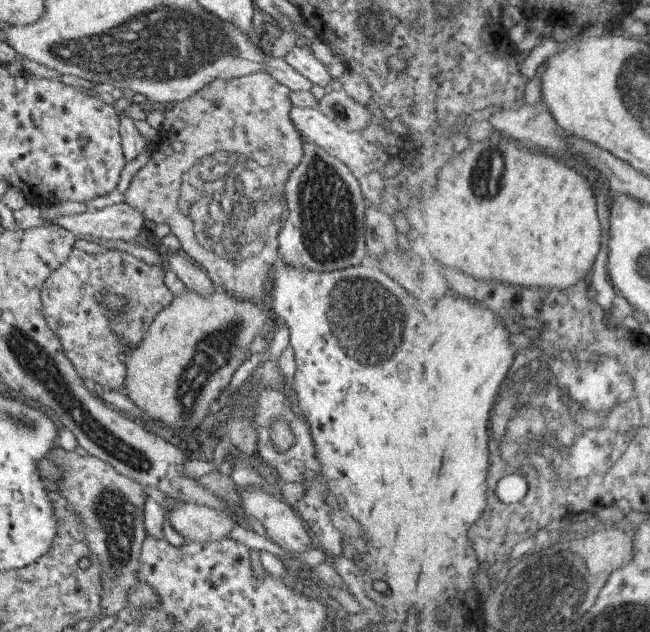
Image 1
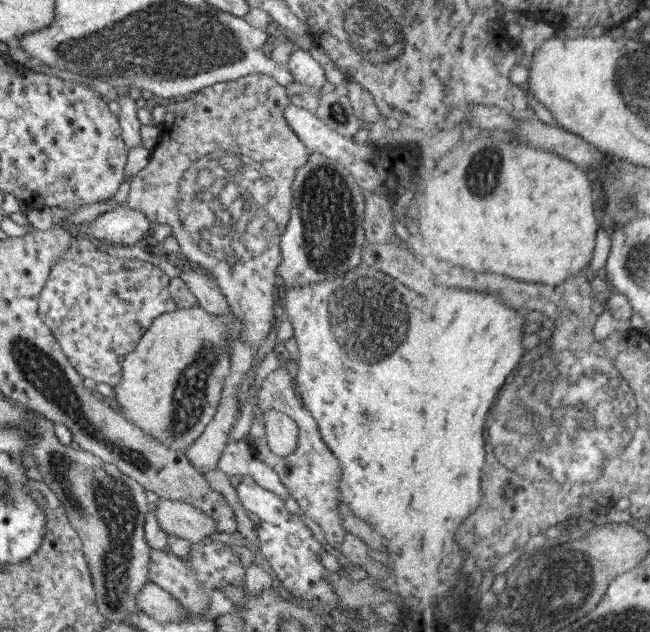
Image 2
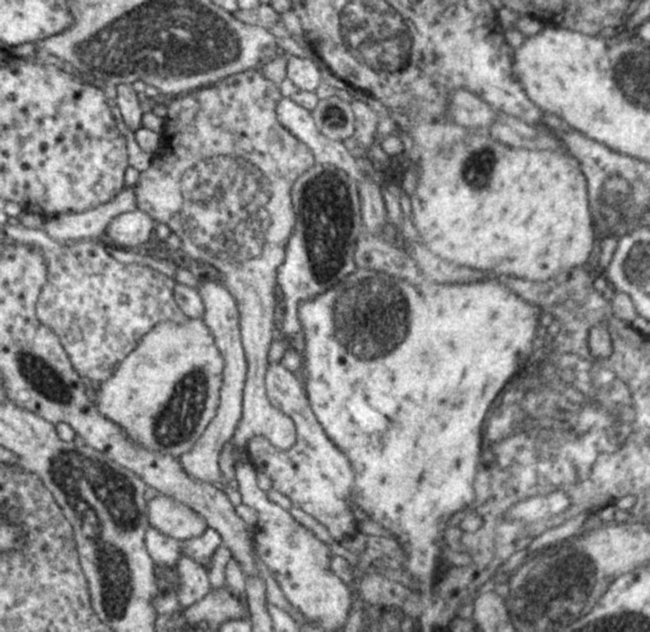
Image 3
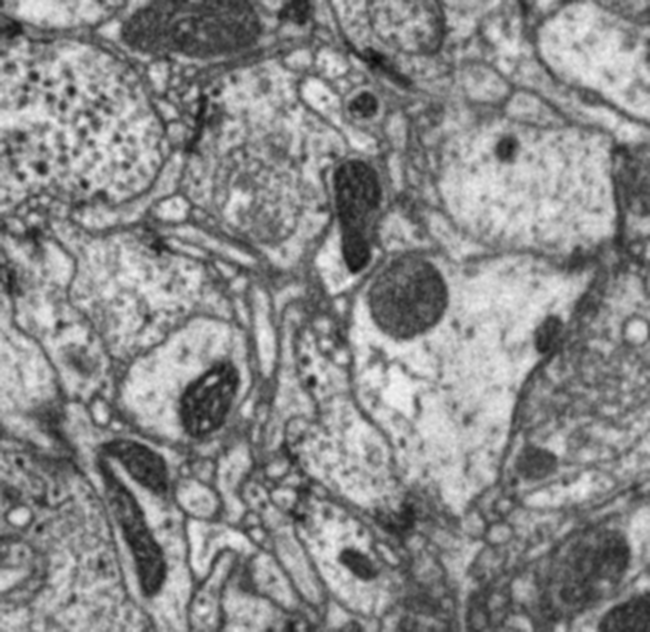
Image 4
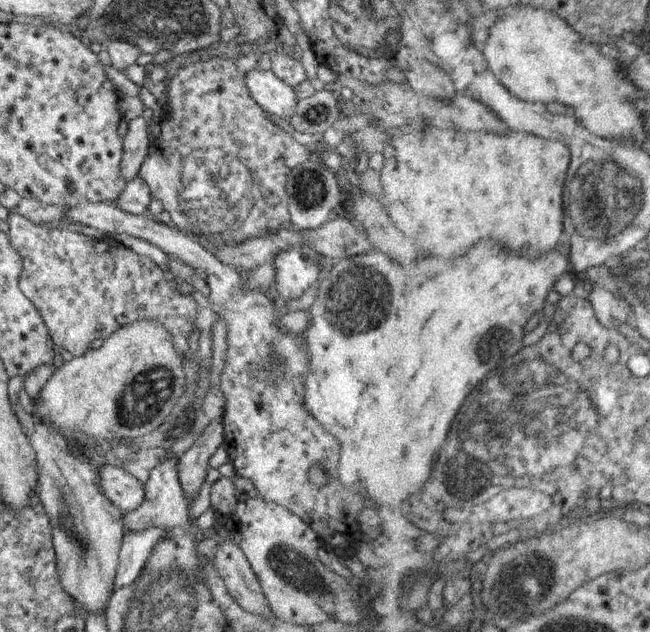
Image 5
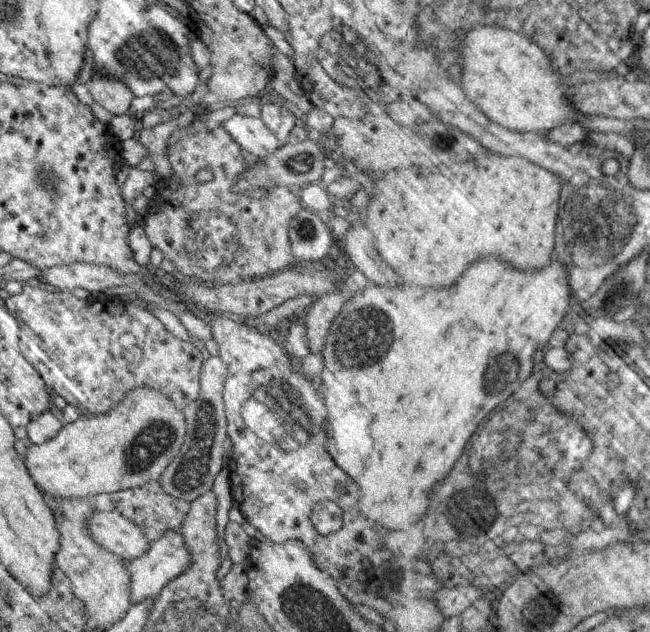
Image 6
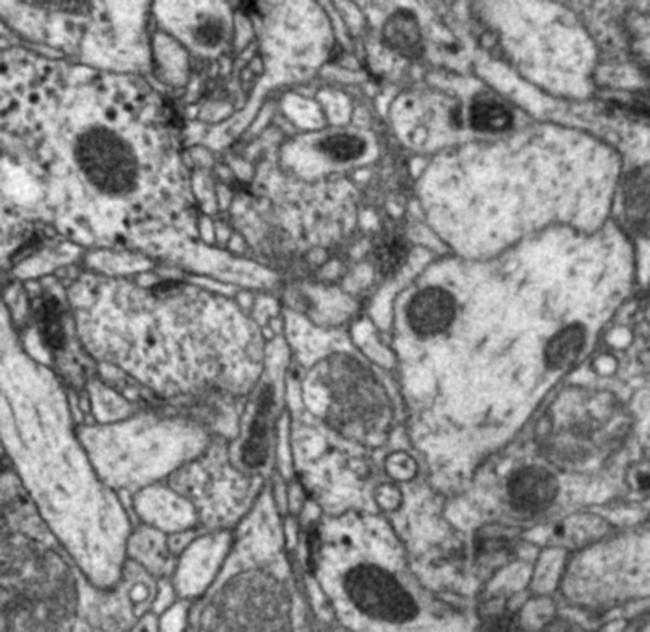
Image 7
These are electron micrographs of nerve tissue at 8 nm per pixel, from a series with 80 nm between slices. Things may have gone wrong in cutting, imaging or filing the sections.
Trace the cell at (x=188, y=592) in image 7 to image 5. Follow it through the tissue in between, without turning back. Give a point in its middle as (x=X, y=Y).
(x=164, y=505)

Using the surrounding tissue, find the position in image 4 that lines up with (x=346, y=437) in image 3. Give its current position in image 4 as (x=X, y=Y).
(x=380, y=419)

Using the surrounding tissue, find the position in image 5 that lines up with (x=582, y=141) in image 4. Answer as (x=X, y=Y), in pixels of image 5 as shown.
(x=537, y=157)

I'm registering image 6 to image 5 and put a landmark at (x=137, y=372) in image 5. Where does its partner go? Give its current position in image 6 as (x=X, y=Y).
(x=142, y=423)

